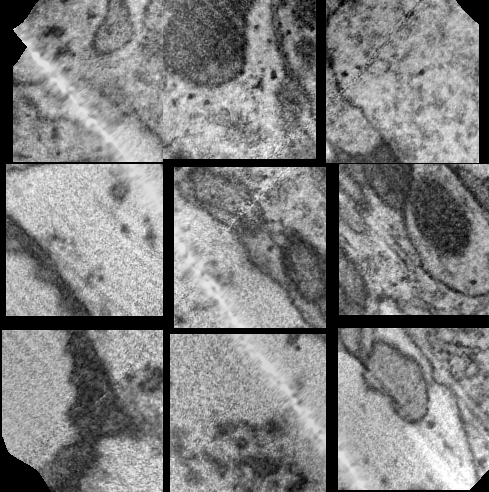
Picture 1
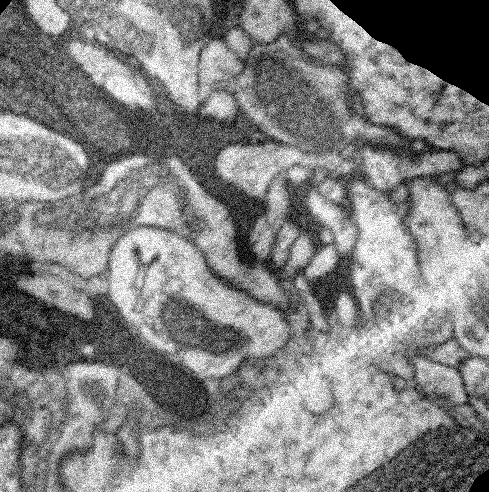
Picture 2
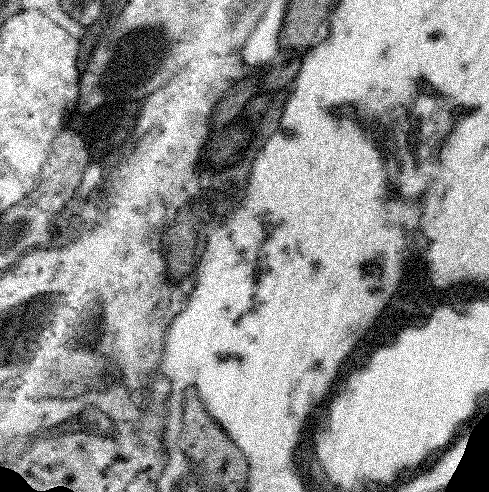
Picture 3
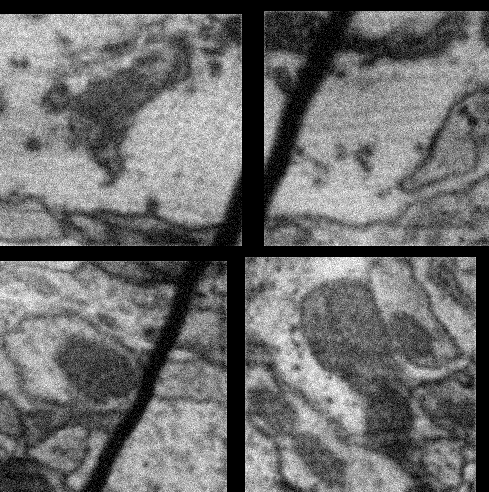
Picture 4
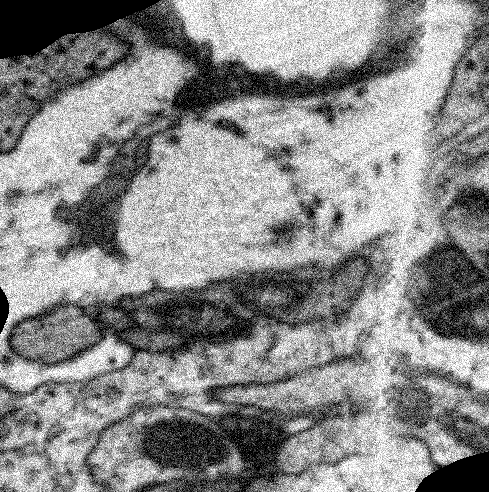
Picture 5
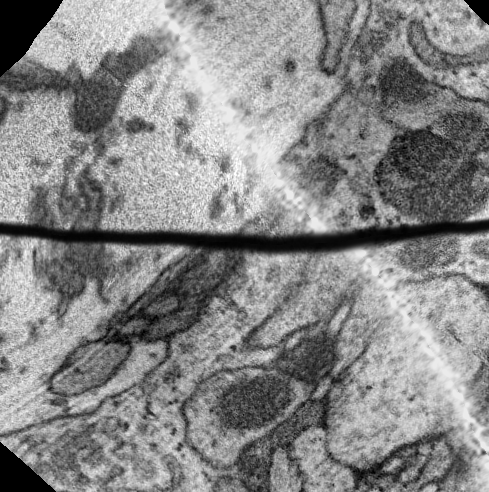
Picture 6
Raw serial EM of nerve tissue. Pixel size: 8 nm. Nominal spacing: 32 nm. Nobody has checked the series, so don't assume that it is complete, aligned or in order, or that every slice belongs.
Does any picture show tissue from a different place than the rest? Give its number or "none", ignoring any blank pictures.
2

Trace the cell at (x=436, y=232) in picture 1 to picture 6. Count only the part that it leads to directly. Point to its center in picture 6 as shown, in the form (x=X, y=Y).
(x=236, y=408)

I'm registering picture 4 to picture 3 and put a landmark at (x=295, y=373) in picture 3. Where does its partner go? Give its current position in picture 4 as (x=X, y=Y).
(x=350, y=89)

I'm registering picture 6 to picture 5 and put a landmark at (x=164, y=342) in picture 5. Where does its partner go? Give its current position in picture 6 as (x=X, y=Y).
(x=191, y=314)

